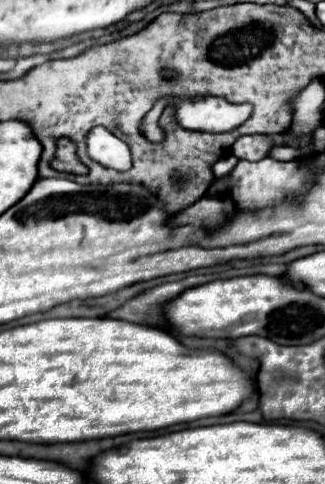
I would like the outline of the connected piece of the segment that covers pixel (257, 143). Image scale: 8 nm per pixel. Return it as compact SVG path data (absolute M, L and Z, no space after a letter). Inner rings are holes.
M253 134L253 136L241 136L237 142L231 146L231 152L239 160L261 160L267 156L267 152L273 148L271 140L263 134Z

